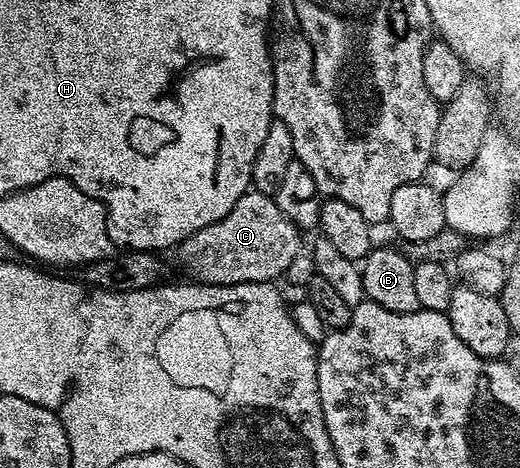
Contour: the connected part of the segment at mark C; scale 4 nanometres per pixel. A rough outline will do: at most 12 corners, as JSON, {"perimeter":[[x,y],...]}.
{"perimeter":[[269,193],[177,247],[192,282],[278,282],[301,231]]}

